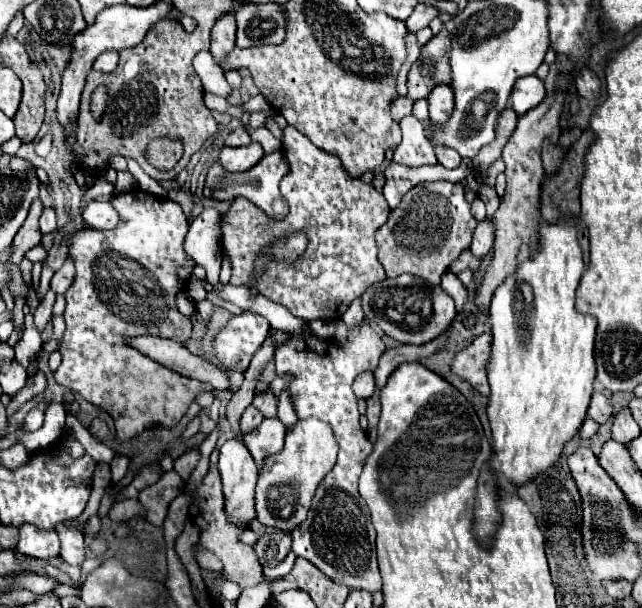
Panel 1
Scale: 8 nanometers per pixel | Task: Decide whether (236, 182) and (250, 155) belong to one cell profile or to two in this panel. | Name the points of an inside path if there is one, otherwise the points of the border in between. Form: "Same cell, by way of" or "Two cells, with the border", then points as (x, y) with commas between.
Two cells, with the border (215, 160), (226, 171), (237, 173), (249, 171), (265, 154)

